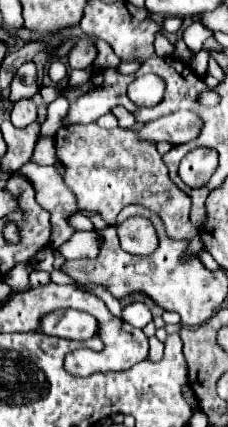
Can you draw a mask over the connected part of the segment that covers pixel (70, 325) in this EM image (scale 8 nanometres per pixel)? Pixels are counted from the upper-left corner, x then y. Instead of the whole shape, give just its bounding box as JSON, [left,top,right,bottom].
[40,309,98,339]

